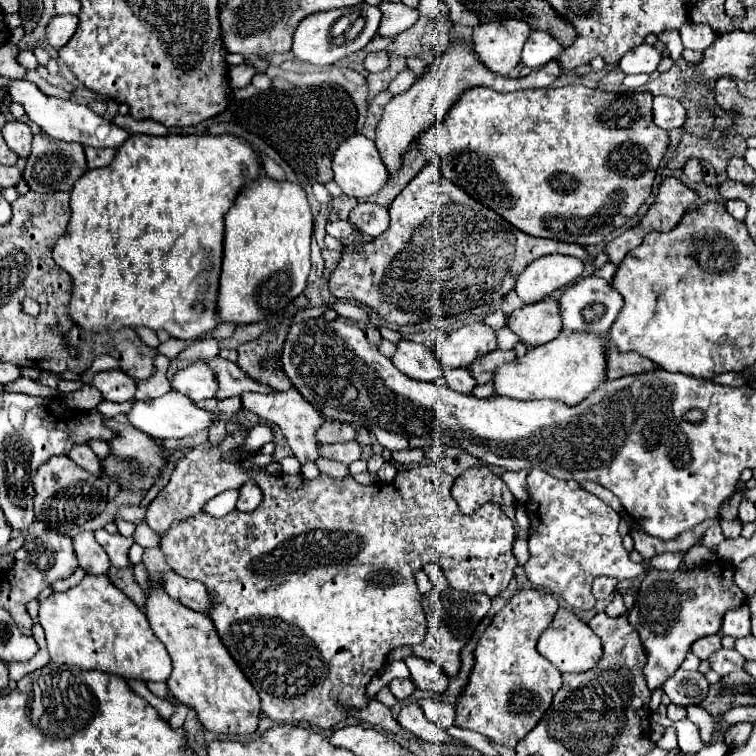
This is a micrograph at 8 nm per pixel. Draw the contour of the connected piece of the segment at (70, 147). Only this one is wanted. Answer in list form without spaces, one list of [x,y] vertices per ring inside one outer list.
[[[40,132],[34,136],[32,142],[32,154],[26,162],[24,170],[24,180],[28,182],[30,190],[34,192],[54,192],[54,190],[66,190],[70,192],[74,182],[88,170],[86,166],[86,156],[84,148],[76,142],[60,142],[60,140],[50,140],[48,134]]]

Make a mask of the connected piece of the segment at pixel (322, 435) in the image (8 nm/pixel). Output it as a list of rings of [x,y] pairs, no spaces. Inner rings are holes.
[[[326,420],[316,434],[318,442],[334,444],[334,442],[350,442],[356,438],[356,428],[350,424],[342,424],[338,420]]]

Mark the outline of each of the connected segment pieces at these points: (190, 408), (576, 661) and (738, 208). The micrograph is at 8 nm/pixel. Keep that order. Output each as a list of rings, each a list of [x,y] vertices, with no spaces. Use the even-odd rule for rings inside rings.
[[[170,390],[160,398],[136,402],[136,406],[126,414],[126,418],[128,418],[128,422],[132,426],[136,426],[138,430],[146,432],[148,436],[152,436],[156,440],[164,440],[164,438],[180,440],[180,438],[186,438],[190,434],[196,434],[196,432],[212,428],[220,420],[220,414],[204,410],[204,408],[198,408],[188,396],[184,396],[184,394],[176,392],[176,390]]]
[[[560,608],[554,622],[538,638],[538,652],[548,658],[560,672],[586,672],[602,658],[602,642],[576,614]]]
[[[728,200],[726,208],[728,208],[730,216],[734,216],[736,220],[744,220],[746,218],[746,204],[742,200]]]

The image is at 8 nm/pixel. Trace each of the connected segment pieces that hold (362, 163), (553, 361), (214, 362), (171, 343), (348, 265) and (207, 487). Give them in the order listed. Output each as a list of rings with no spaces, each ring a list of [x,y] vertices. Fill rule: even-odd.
[[[362,134],[350,136],[348,140],[344,140],[344,144],[340,144],[340,148],[334,152],[334,158],[332,158],[332,170],[334,170],[334,182],[342,188],[346,196],[352,196],[352,198],[368,198],[378,190],[382,190],[388,182],[388,170],[378,154],[374,140]]]
[[[560,332],[560,336],[552,342],[528,348],[528,352],[522,358],[516,358],[514,362],[496,368],[492,376],[494,392],[516,400],[556,398],[568,406],[574,406],[606,380],[604,352],[604,340],[600,336]]]
[[[220,356],[216,358],[208,358],[206,360],[210,364],[210,368],[216,372],[218,376],[218,392],[216,398],[232,398],[232,396],[242,396],[244,392],[260,392],[260,394],[272,394],[276,392],[272,386],[268,384],[260,384],[256,380],[252,380],[244,370],[238,368],[236,362],[224,360]]]
[[[170,338],[168,342],[162,342],[156,351],[160,354],[164,354],[164,356],[168,356],[168,358],[174,358],[180,350],[184,350],[186,346],[188,346],[190,342],[184,342],[184,340],[176,340],[176,338]]]
[[[426,162],[426,166],[408,182],[408,186],[396,196],[396,200],[388,208],[390,226],[384,234],[374,238],[372,242],[350,244],[344,252],[338,268],[330,276],[330,292],[334,296],[362,296],[370,298],[370,308],[380,314],[390,324],[416,324],[428,320],[430,314],[436,316],[452,316],[474,308],[478,304],[492,304],[504,298],[516,284],[520,272],[540,256],[546,254],[576,254],[586,258],[586,252],[568,242],[532,238],[494,210],[482,206],[472,200],[464,190],[438,172],[434,162]]]
[[[234,434],[228,436],[220,446],[212,446],[208,442],[192,448],[190,452],[186,452],[180,460],[177,461],[168,484],[162,488],[162,492],[150,502],[148,506],[148,514],[146,514],[146,522],[154,532],[164,532],[162,540],[160,540],[160,550],[168,562],[168,566],[184,576],[184,578],[192,578],[198,580],[206,586],[210,598],[212,598],[212,610],[208,612],[208,618],[214,622],[214,628],[222,640],[222,644],[226,646],[226,650],[230,652],[230,656],[234,658],[234,662],[240,666],[240,670],[244,672],[244,676],[252,682],[252,686],[258,690],[260,700],[262,700],[262,712],[272,718],[274,722],[284,722],[284,724],[296,724],[296,722],[308,722],[310,726],[320,726],[320,728],[334,728],[338,722],[342,722],[346,718],[346,712],[338,706],[336,700],[342,700],[344,706],[354,706],[354,708],[364,708],[368,704],[364,692],[368,682],[372,680],[372,676],[384,666],[388,652],[394,650],[396,646],[406,646],[406,644],[420,644],[424,640],[426,634],[426,614],[420,608],[420,592],[416,588],[416,580],[414,580],[414,572],[420,570],[424,564],[434,562],[442,568],[444,576],[450,580],[450,586],[456,590],[464,590],[470,594],[476,592],[484,592],[490,598],[498,596],[508,582],[514,576],[514,568],[516,568],[516,560],[512,556],[512,544],[514,544],[514,524],[512,520],[502,512],[502,508],[498,504],[486,502],[482,508],[478,508],[476,514],[462,514],[456,500],[450,494],[450,488],[454,484],[454,478],[450,474],[446,474],[440,466],[436,464],[426,464],[426,466],[418,466],[418,468],[410,468],[410,470],[402,470],[396,474],[396,480],[392,480],[392,484],[358,484],[354,478],[344,478],[344,480],[332,480],[326,474],[320,474],[314,480],[304,478],[302,474],[298,476],[268,476],[264,472],[264,468],[256,468],[250,472],[242,470],[242,458],[234,460],[234,462],[224,462],[222,454],[230,452],[234,448],[238,448],[244,442],[246,434]],[[248,478],[256,478],[258,486],[262,490],[262,502],[256,510],[252,512],[240,512],[240,510],[232,510],[230,514],[226,514],[224,518],[212,518],[202,510],[202,506],[214,496],[229,489],[240,488]]]

